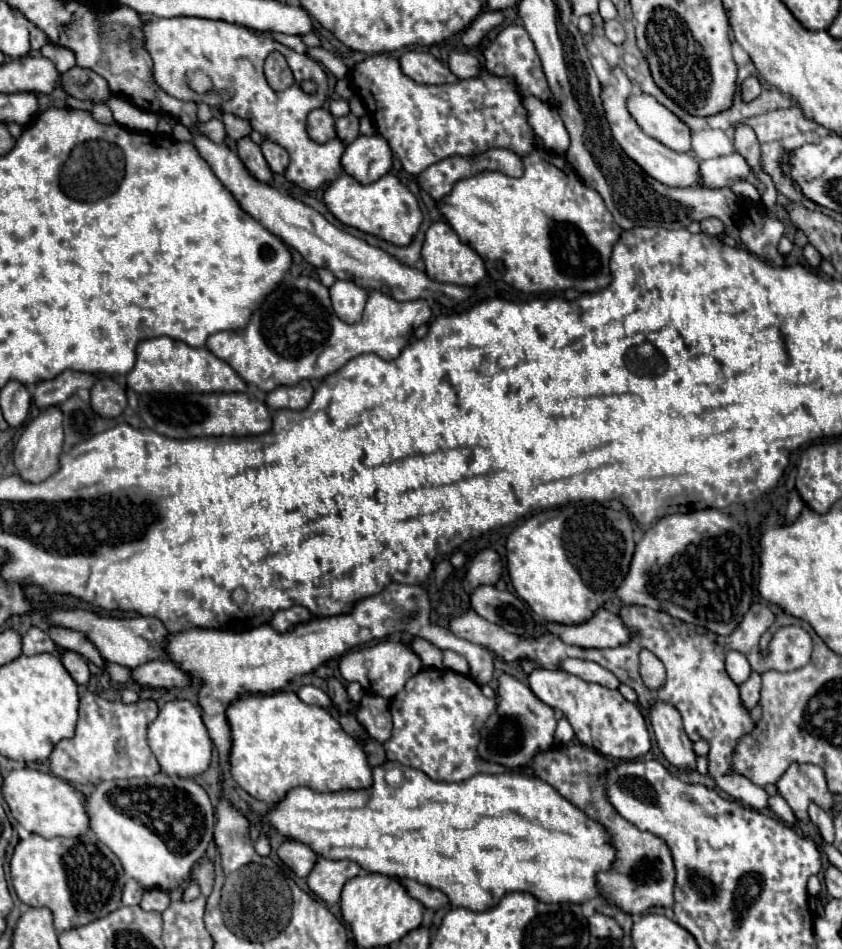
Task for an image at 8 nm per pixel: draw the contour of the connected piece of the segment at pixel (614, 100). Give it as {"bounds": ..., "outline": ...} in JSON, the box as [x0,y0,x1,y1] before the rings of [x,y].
{"bounds":[602,67,700,187],"outline":[[[612,67],[612,75],[616,77],[614,85],[604,85],[602,87],[602,107],[612,131],[612,137],[620,143],[620,147],[624,149],[624,153],[636,161],[650,177],[654,177],[656,181],[668,185],[668,187],[692,187],[692,185],[700,185],[700,177],[698,177],[698,161],[688,155],[688,153],[676,153],[670,151],[668,147],[664,147],[660,141],[644,135],[644,131],[640,131],[640,125],[632,119],[632,115],[628,115],[628,99],[632,95],[632,81],[626,77],[626,73],[620,67]]]}

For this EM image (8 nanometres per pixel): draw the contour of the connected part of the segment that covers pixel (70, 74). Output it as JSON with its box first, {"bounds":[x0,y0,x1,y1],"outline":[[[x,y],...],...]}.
{"bounds":[60,67,110,101],"outline":[[[72,67],[70,71],[62,73],[60,75],[60,87],[76,97],[76,99],[92,99],[92,101],[106,101],[110,97],[110,91],[108,91],[108,85],[106,81],[96,75],[94,71],[90,69],[82,69],[82,67]]]}

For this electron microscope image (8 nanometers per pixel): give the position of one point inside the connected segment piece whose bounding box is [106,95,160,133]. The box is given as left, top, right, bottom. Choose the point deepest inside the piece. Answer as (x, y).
(128, 115)

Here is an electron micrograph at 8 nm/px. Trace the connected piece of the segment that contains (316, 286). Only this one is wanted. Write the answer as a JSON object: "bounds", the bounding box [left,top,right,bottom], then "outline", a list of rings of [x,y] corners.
{"bounds":[206,275,432,393],"outline":[[[286,275],[280,285],[266,295],[244,329],[214,333],[208,337],[206,347],[242,375],[246,383],[268,393],[278,385],[296,385],[302,379],[324,379],[344,367],[348,359],[362,353],[376,353],[386,361],[396,359],[412,331],[428,323],[430,317],[432,309],[426,299],[396,301],[382,291],[372,291],[362,321],[348,325],[332,313],[328,289],[320,281]]]}

